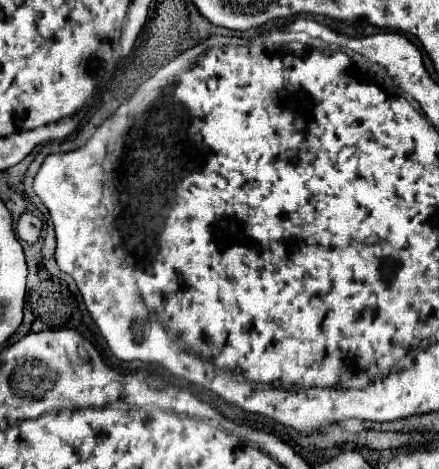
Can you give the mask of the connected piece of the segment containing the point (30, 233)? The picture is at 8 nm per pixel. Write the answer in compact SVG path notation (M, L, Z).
M24 213L20 219L18 219L18 225L16 225L16 233L22 241L26 243L36 243L38 237L40 237L40 231L42 231L42 221L38 217L34 217L32 213Z

